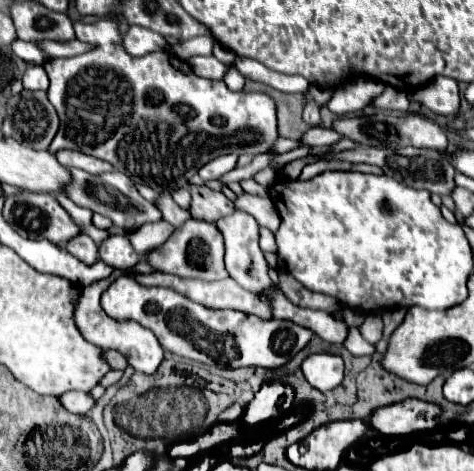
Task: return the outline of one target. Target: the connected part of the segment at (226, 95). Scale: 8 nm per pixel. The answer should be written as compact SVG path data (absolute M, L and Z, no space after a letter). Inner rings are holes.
M106 16L92 24L82 24L76 30L76 38L92 44L90 52L74 58L52 58L44 62L50 76L48 100L54 104L60 116L60 130L50 144L50 152L70 148L110 162L118 172L150 186L156 192L172 192L188 184L188 180L206 162L222 154L264 154L270 152L278 140L276 102L264 92L232 92L224 82L212 82L192 72L188 62L178 60L172 52L150 52L146 56L130 56L122 50L122 34L118 20ZM82 34L94 34L94 40L86 40Z

